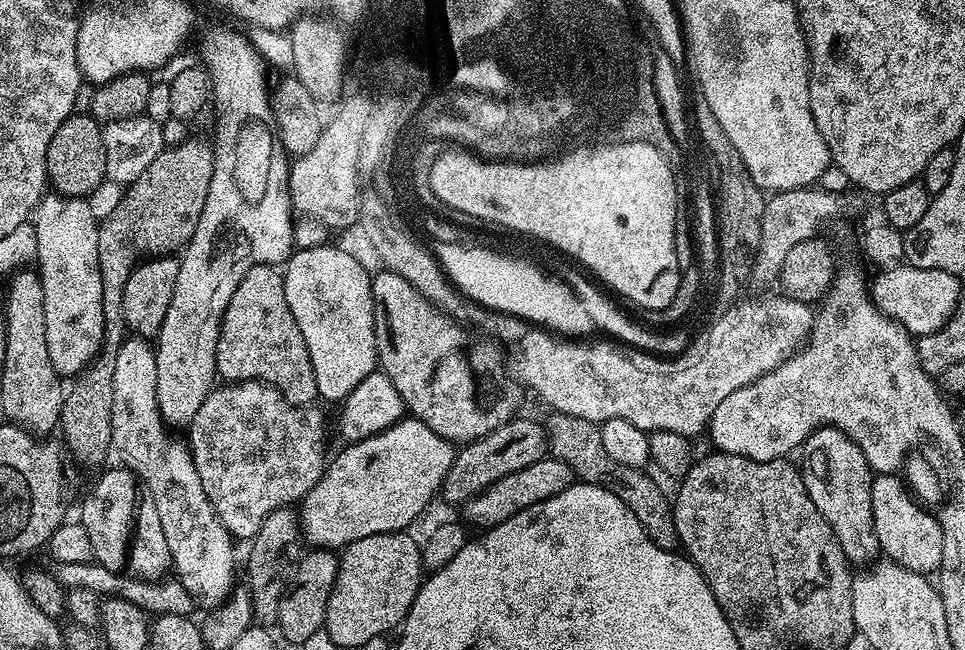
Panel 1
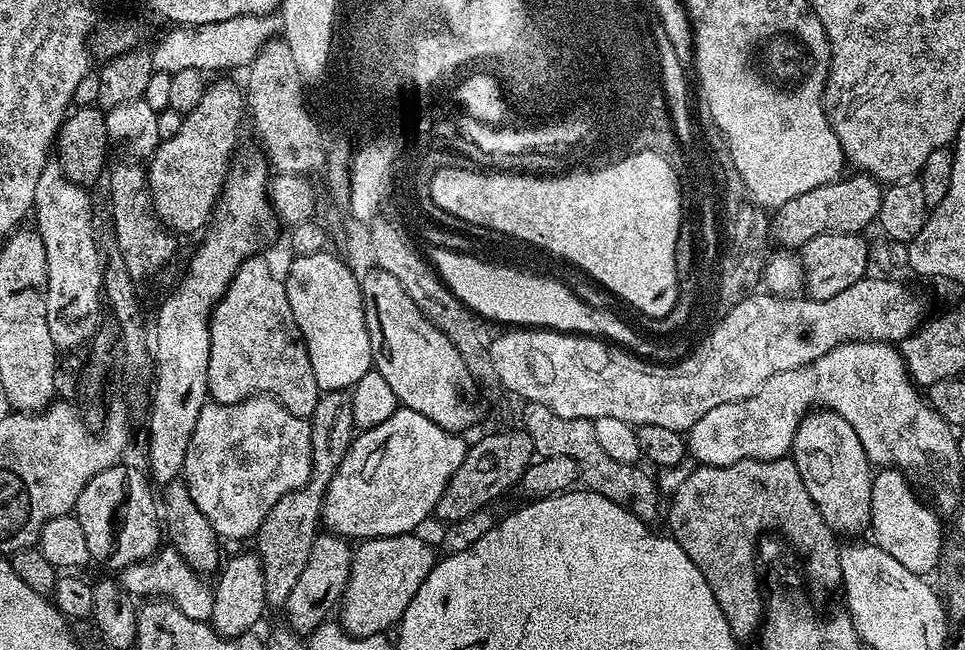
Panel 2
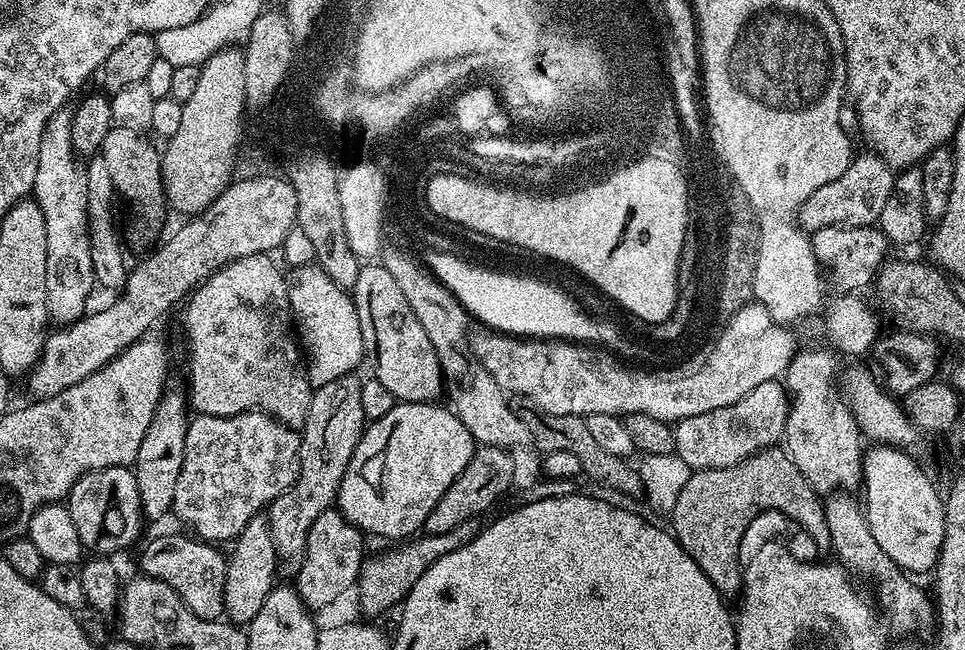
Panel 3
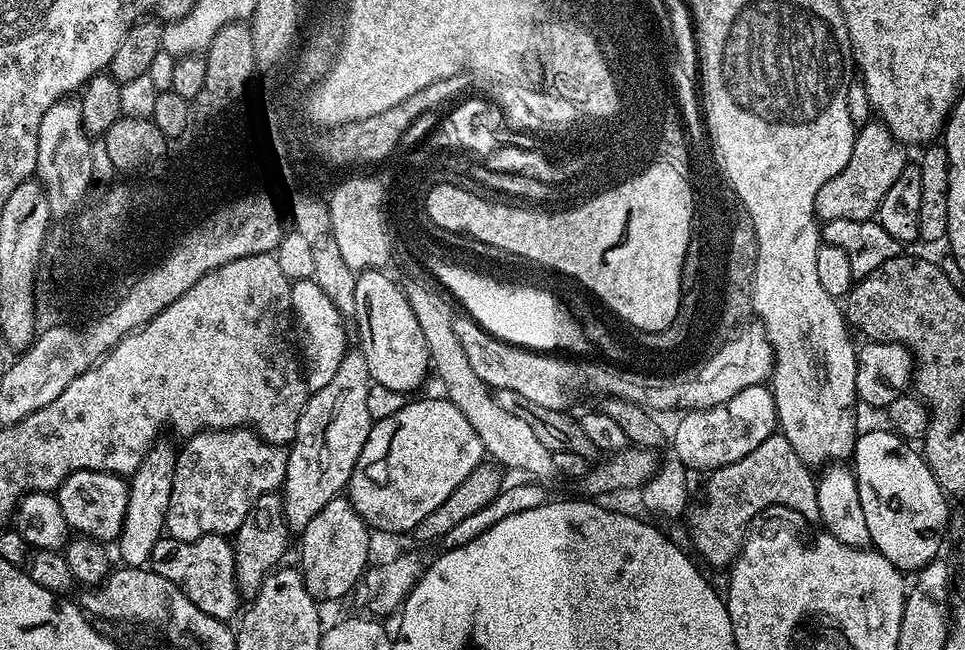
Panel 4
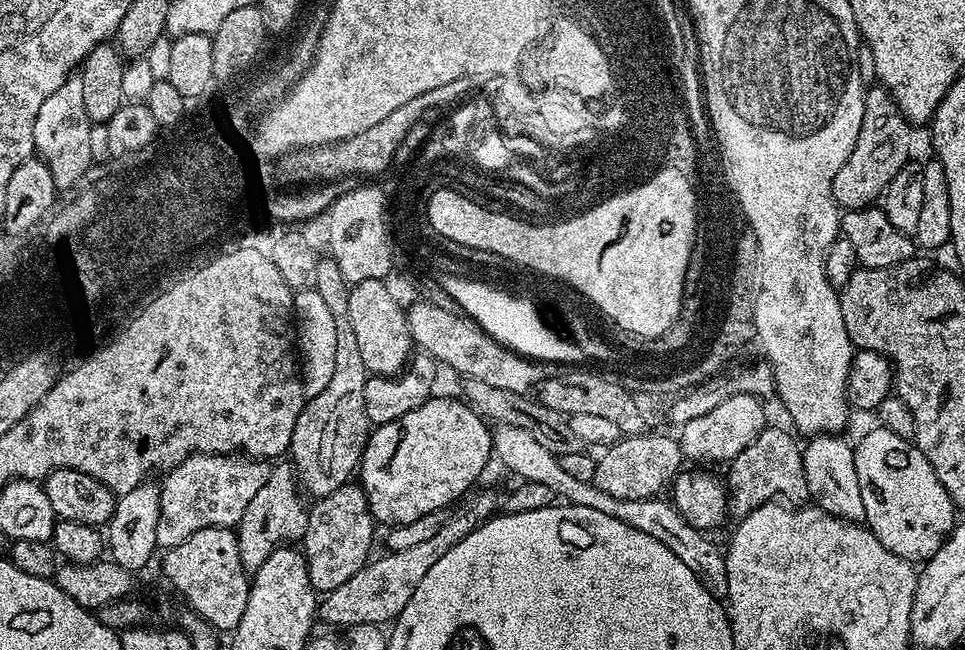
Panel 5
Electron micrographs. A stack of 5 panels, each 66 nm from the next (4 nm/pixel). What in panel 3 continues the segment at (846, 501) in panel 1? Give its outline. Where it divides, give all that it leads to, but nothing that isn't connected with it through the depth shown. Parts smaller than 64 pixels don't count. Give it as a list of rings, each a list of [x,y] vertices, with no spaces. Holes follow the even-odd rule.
[[[827,347],[824,348],[808,348],[805,352],[804,349],[797,351],[793,360],[788,363],[786,388],[790,393],[790,403],[782,444],[794,462],[794,466],[798,466],[798,470],[802,470],[802,478],[806,478],[806,482],[810,482],[810,486],[815,492],[852,494],[861,487],[864,478],[865,441],[862,439],[862,433],[854,414],[848,409],[848,401],[844,399],[841,385],[838,383],[837,353]]]

